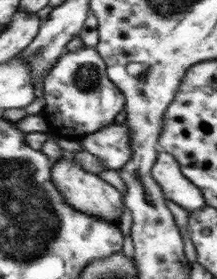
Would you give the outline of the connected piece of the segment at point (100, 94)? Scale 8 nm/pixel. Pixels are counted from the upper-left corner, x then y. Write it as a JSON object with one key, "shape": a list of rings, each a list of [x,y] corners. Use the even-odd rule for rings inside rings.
{"shape":[[[84,45],[67,51],[59,58],[46,76],[43,97],[46,105],[42,113],[58,137],[82,138],[95,130],[106,128],[125,104],[123,93],[106,73],[106,63],[100,58],[99,51]]]}

